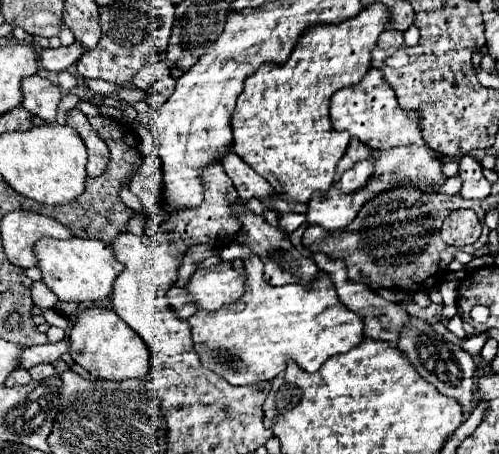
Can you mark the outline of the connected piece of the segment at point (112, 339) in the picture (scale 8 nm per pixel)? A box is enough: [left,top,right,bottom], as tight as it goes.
[71,307,151,381]

